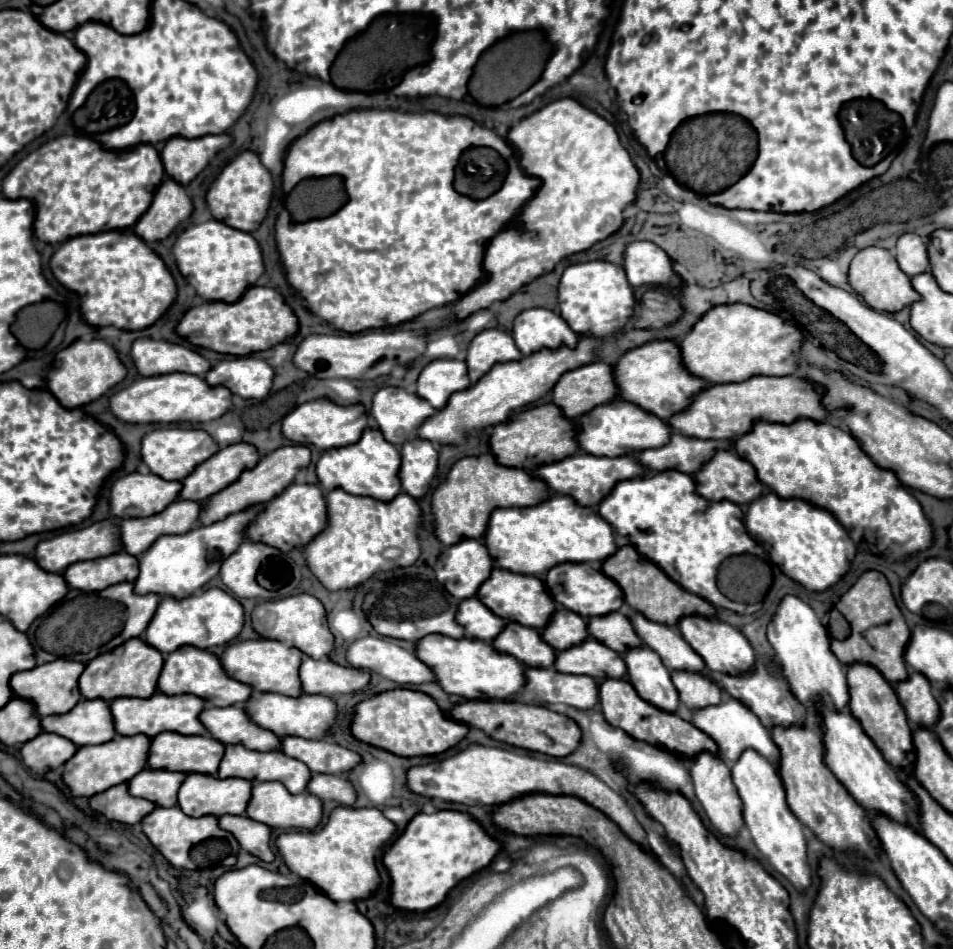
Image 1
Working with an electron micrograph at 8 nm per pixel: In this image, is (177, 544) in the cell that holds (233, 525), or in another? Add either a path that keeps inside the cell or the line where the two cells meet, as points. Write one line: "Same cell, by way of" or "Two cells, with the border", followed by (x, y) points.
Same cell, by way of (205, 531)

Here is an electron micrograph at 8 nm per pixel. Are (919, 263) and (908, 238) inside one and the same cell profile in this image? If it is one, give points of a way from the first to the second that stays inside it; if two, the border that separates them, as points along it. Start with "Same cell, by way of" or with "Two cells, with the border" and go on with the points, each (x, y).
Same cell, by way of (907, 252)

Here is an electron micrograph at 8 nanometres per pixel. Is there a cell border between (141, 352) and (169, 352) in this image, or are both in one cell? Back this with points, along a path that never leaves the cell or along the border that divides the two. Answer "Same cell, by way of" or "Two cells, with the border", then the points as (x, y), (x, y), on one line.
Same cell, by way of (141, 349), (146, 346), (150, 352)

